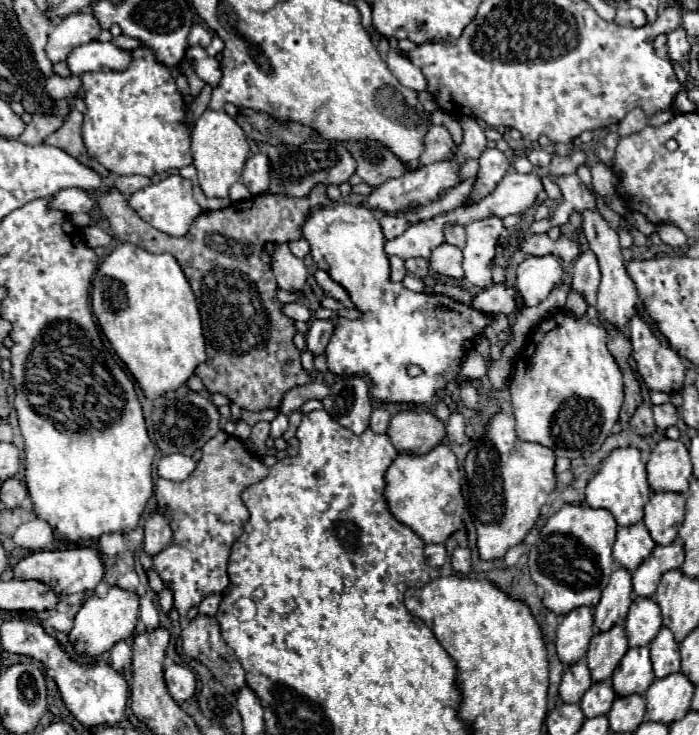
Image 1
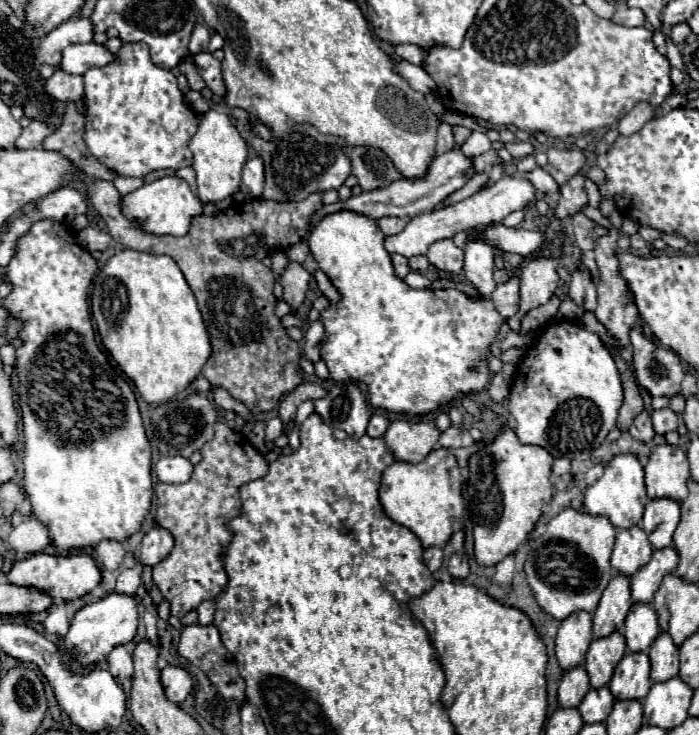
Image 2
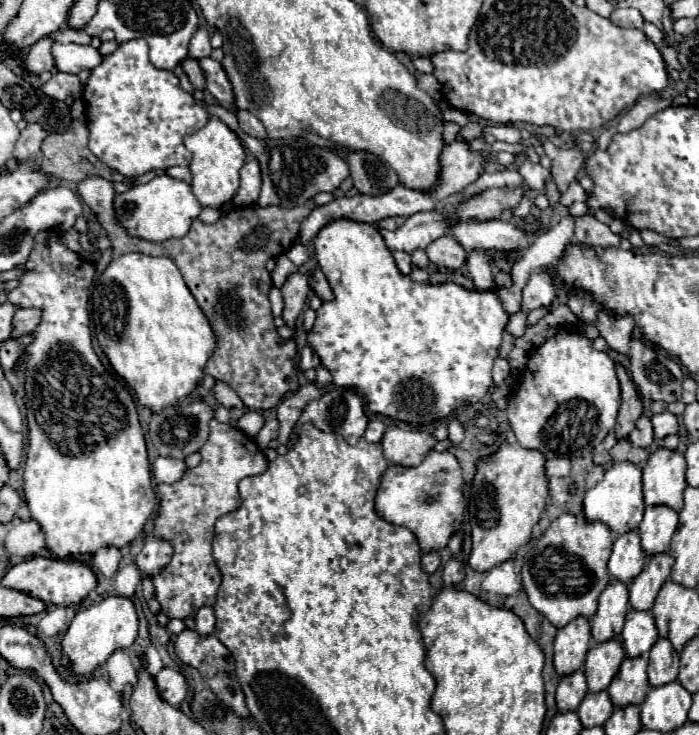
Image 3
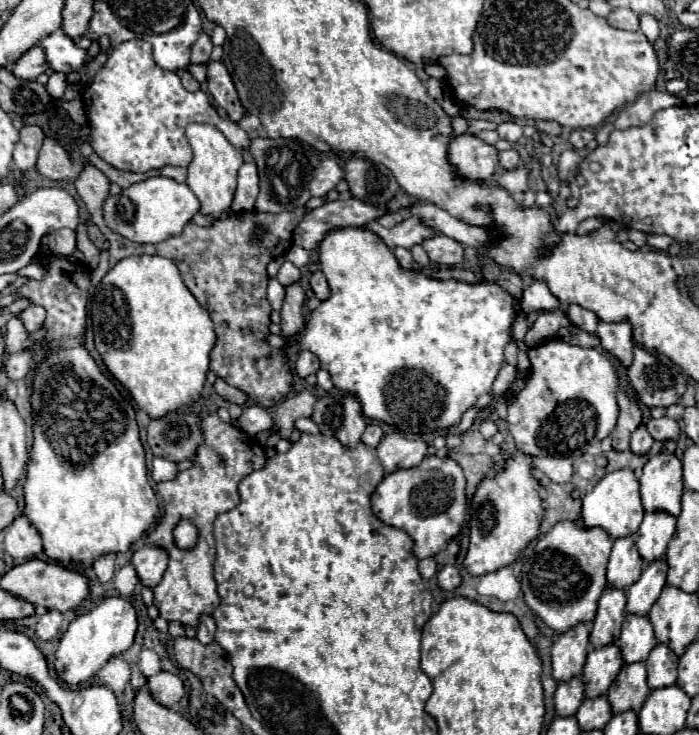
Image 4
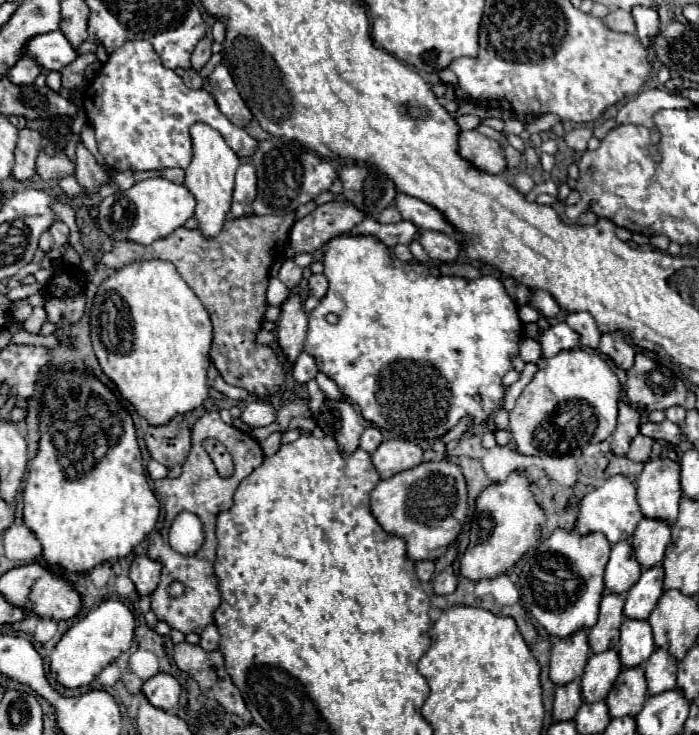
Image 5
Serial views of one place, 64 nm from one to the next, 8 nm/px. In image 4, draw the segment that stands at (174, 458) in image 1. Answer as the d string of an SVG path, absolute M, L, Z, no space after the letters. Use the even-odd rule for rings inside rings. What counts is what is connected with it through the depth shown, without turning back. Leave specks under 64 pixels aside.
M154 458L152 460L152 468L150 468L150 476L154 482L164 482L164 480L172 480L176 478L176 464L172 464L170 460L164 458Z

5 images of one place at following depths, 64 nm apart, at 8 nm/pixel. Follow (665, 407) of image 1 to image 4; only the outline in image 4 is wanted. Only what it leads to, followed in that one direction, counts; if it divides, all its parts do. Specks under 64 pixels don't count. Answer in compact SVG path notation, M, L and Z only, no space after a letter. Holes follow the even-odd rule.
M664 416L660 420L650 418L646 422L646 430L650 432L650 436L654 440L660 440L660 442L664 442L664 440L678 440L678 436L680 436L678 422L672 420L672 418L668 418L668 416Z

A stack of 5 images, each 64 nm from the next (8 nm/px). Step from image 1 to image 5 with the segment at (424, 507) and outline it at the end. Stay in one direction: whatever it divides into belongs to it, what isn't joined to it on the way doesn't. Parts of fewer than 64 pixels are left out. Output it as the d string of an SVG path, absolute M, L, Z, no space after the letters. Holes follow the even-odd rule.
M424 462L404 470L388 480L378 482L370 494L370 510L376 522L388 532L406 542L406 552L412 562L438 560L452 546L462 530L468 512L466 482L460 466L442 462Z

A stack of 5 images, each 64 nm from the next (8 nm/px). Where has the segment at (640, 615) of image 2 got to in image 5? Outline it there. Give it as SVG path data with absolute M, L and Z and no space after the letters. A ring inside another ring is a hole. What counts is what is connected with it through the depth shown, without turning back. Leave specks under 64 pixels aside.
M626 618L620 630L622 630L622 636L618 646L618 656L622 666L634 668L646 662L648 656L656 650L652 640L652 628L648 628L648 622Z

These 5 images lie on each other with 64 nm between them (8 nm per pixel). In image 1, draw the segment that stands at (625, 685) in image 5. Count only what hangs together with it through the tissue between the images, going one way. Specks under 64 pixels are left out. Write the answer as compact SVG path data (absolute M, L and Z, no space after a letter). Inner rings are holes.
M630 648L612 674L616 696L644 694L654 682L654 670L648 648Z

